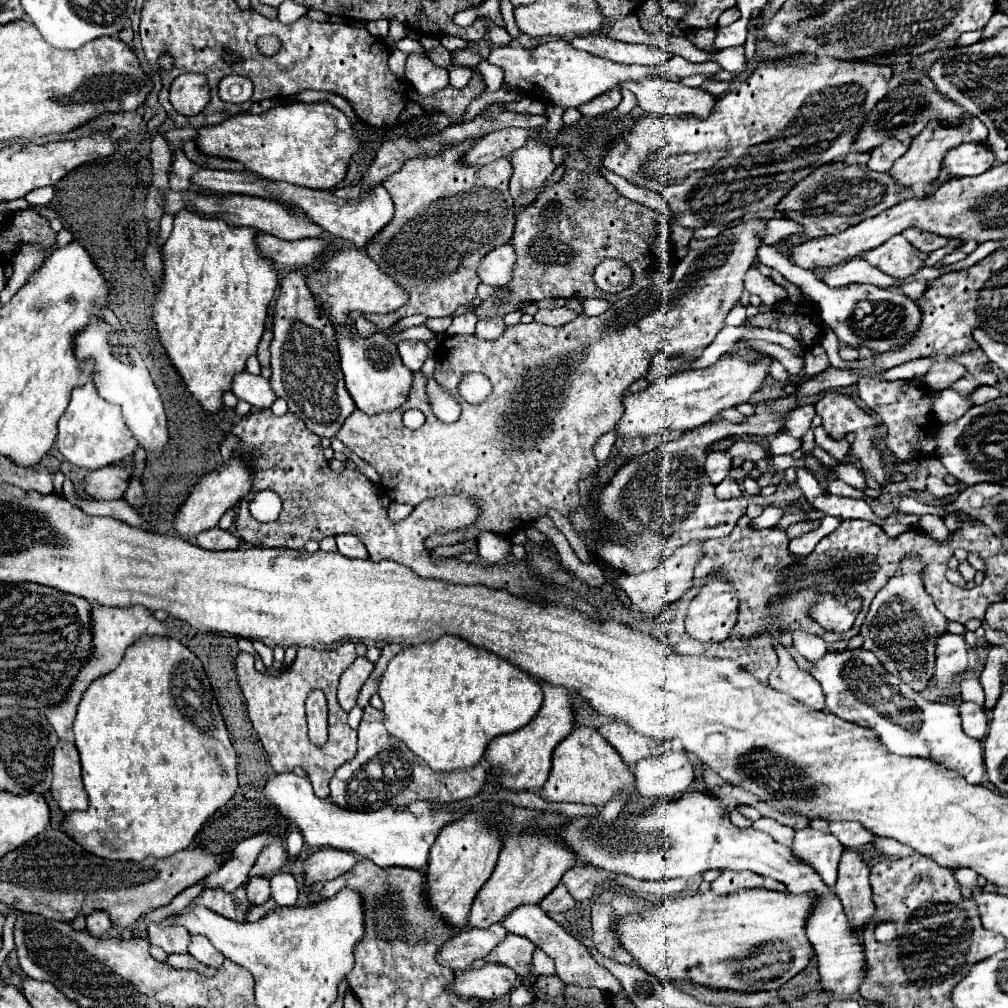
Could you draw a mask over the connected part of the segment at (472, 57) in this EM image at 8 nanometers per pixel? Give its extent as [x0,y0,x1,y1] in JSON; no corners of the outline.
[452,50,480,68]

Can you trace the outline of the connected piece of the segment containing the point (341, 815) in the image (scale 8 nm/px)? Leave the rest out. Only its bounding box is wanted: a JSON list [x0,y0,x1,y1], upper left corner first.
[262,772,460,870]

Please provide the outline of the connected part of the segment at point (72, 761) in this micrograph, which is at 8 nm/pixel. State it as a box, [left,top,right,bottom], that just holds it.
[52,740,88,814]

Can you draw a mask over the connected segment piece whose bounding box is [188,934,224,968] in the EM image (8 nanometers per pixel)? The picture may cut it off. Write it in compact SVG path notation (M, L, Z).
M200 934L198 936L192 936L188 954L192 954L198 962L202 962L206 966L214 966L214 968L218 968L224 962L224 954L218 952L212 946L212 942L206 936L200 936Z

